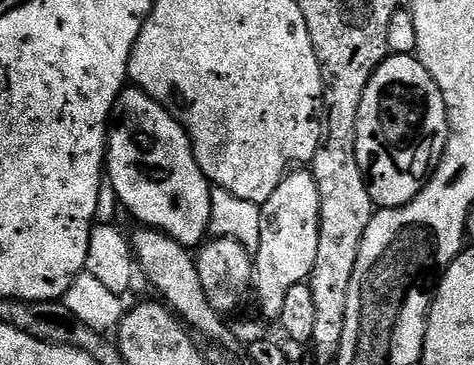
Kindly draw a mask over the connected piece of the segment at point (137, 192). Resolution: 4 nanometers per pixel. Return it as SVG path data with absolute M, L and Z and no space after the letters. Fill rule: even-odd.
M126 86L117 96L111 126L107 132L104 170L107 172L108 183L115 189L118 204L124 210L126 207L138 219L137 223L142 228L153 228L170 235L188 249L196 248L206 238L211 217L211 184L195 161L189 135L172 111L156 103L138 87Z

